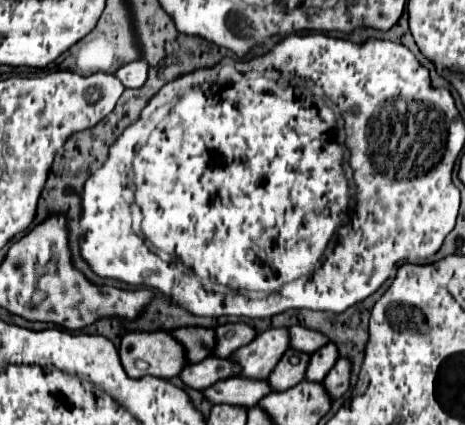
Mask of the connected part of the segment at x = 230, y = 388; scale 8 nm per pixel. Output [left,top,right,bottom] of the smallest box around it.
[203,378,271,406]

